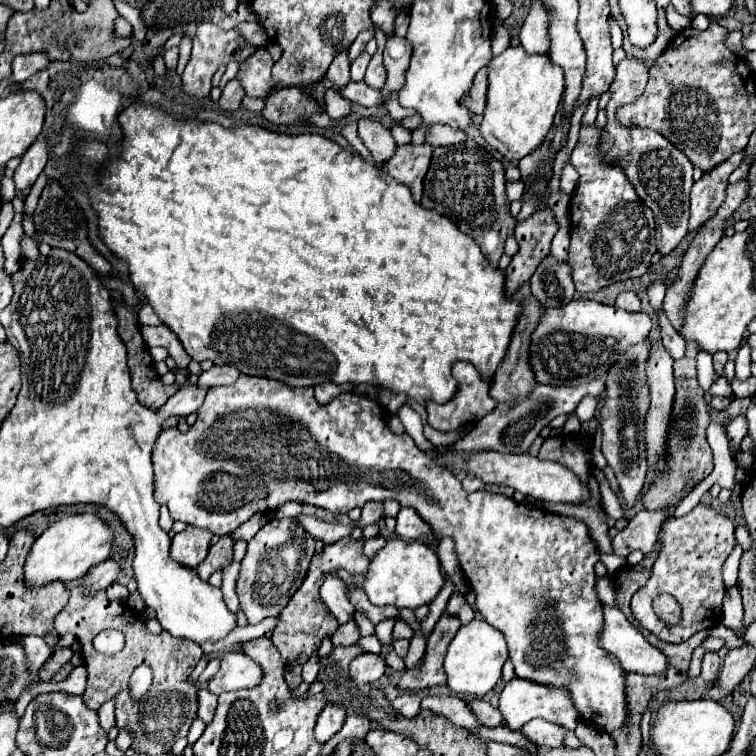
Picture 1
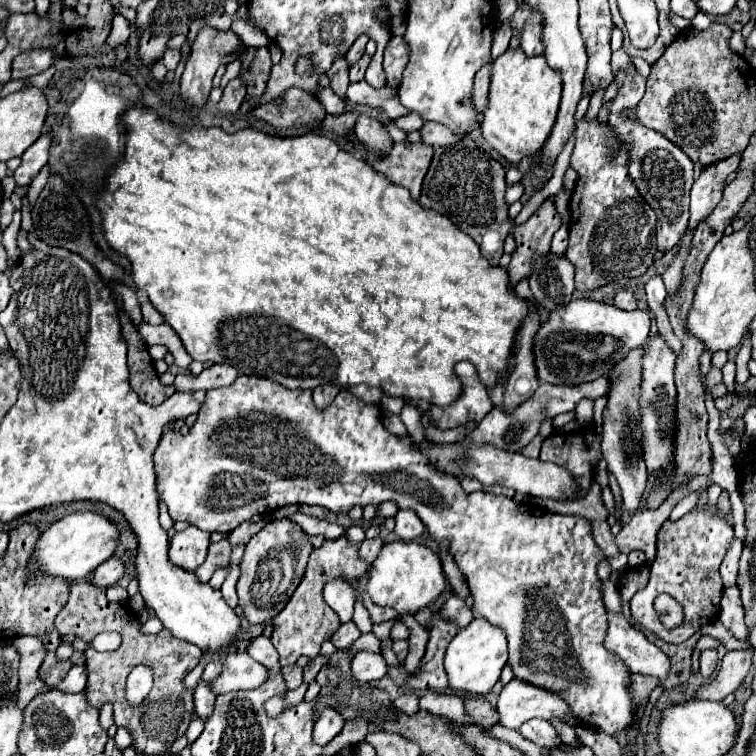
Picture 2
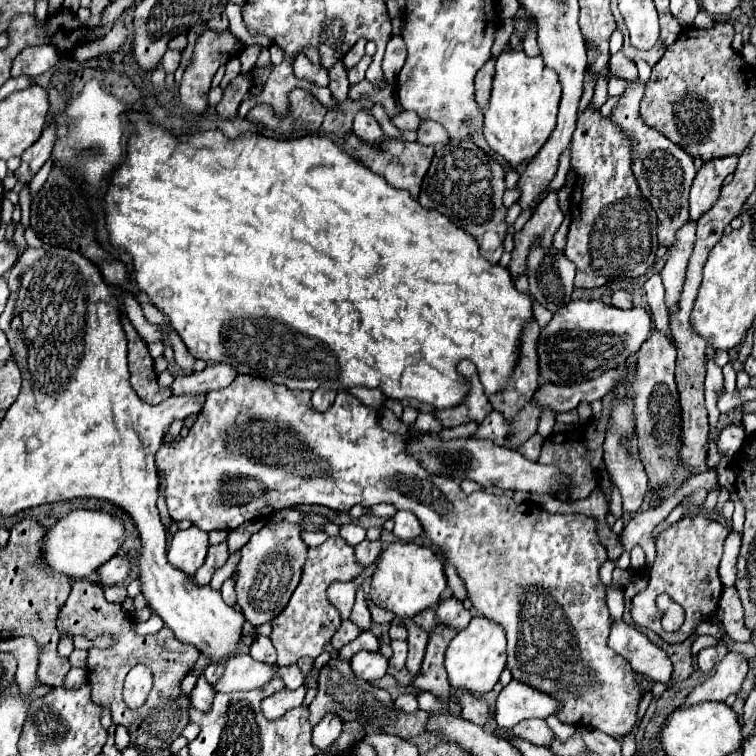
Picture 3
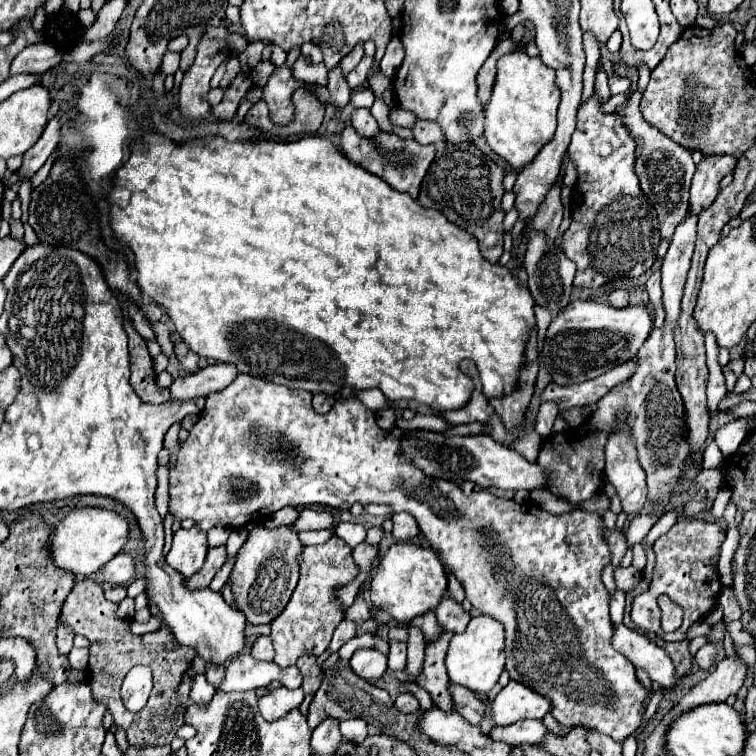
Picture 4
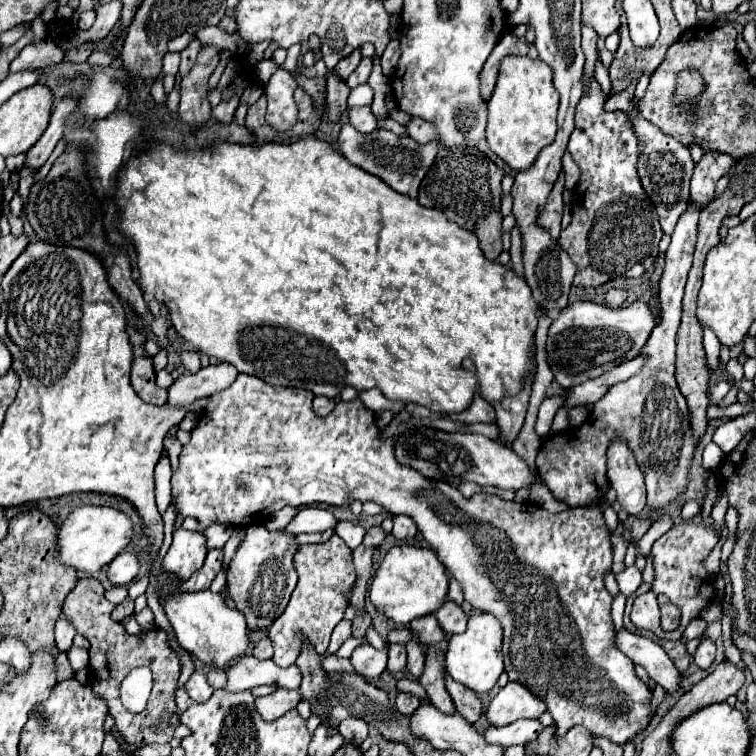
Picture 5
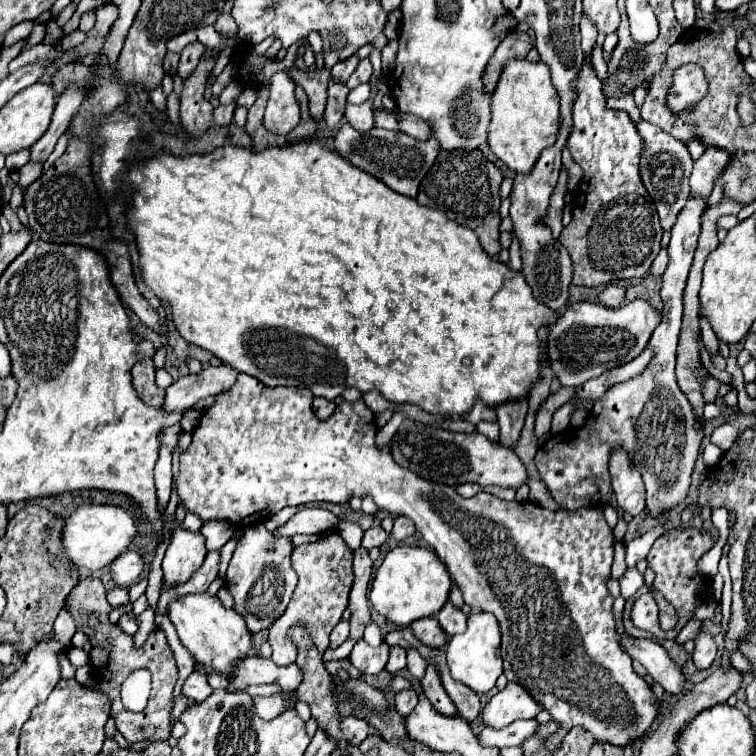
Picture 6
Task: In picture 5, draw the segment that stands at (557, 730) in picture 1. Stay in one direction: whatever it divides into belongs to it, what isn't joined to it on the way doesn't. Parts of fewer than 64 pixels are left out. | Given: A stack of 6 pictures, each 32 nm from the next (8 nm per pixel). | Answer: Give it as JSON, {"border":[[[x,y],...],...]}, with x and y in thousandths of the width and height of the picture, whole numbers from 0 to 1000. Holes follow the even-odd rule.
{"border":[[[683,952],[680,958],[664,960],[664,963],[653,963],[648,960],[640,968],[640,976],[648,984],[667,984],[667,987],[693,987],[696,981],[704,981],[712,976],[712,971],[717,968],[717,958],[712,952]]]}

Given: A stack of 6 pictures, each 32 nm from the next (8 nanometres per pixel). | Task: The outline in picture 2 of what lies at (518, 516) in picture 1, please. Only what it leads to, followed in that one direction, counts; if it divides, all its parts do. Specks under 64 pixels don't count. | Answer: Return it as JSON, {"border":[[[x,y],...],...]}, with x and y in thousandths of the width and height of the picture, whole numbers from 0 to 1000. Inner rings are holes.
{"border":[[[315,497],[310,508],[296,511],[296,513],[283,513],[272,519],[272,529],[267,534],[267,540],[262,542],[262,556],[259,561],[251,566],[249,574],[235,574],[233,569],[222,569],[214,574],[212,587],[204,598],[204,622],[206,622],[206,651],[209,651],[209,661],[220,664],[228,688],[241,688],[249,690],[265,701],[272,704],[291,704],[291,706],[304,706],[312,696],[317,696],[320,690],[331,688],[336,680],[352,680],[354,675],[362,677],[365,672],[373,672],[378,667],[418,667],[426,672],[434,672],[439,677],[460,677],[468,669],[484,669],[484,667],[505,667],[511,661],[519,661],[526,667],[526,672],[542,672],[553,680],[553,685],[563,693],[571,714],[585,717],[585,714],[595,714],[595,730],[608,751],[608,757],[614,759],[622,786],[627,788],[627,804],[630,810],[643,817],[651,828],[659,828],[661,833],[667,833],[669,844],[672,844],[672,862],[675,862],[675,881],[680,886],[680,894],[709,905],[714,910],[725,910],[733,915],[741,915],[746,921],[746,926],[751,926],[757,944],[765,950],[767,958],[775,960],[786,960],[799,966],[802,971],[815,971],[823,968],[825,963],[831,963],[839,952],[839,937],[836,937],[836,923],[833,923],[833,910],[831,910],[831,899],[833,899],[833,889],[831,884],[825,884],[825,878],[820,878],[820,873],[815,873],[815,868],[810,868],[810,862],[804,862],[796,852],[799,847],[799,831],[804,831],[802,823],[802,802],[796,796],[796,786],[794,786],[794,765],[788,759],[788,749],[791,743],[799,741],[799,730],[791,725],[791,720],[783,712],[783,696],[778,688],[767,685],[767,683],[743,683],[743,680],[728,680],[725,675],[714,672],[714,669],[704,669],[704,667],[683,667],[677,659],[672,656],[656,656],[651,651],[624,651],[616,653],[608,643],[608,635],[603,635],[601,630],[590,627],[590,624],[579,624],[566,603],[561,603],[556,595],[550,595],[550,587],[545,585],[542,577],[521,577],[516,574],[503,556],[503,537],[500,534],[489,534],[481,532],[476,526],[471,526],[468,521],[463,521],[460,516],[452,516],[442,532],[423,542],[415,537],[413,529],[413,516],[384,516],[362,503],[354,500],[341,500],[341,497]]]}

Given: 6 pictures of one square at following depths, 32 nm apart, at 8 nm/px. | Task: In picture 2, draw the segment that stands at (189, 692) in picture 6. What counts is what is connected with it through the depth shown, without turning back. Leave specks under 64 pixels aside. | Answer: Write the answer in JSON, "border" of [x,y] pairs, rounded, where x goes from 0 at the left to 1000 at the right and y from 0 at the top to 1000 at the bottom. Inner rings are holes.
{"border":[[[265,902],[265,905],[259,907],[259,913],[257,913],[257,926],[259,926],[259,944],[262,944],[267,952],[272,952],[272,950],[280,944],[280,939],[283,939],[286,918],[278,913],[275,905]]]}

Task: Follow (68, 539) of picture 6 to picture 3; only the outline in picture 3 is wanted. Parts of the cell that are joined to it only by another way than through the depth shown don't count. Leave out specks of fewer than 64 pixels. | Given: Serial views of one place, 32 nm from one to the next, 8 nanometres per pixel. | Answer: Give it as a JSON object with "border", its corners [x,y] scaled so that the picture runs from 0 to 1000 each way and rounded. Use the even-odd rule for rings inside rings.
{"border":[[[98,675],[82,688],[77,688],[58,709],[53,733],[69,757],[85,759],[90,765],[114,765],[127,757],[138,743],[143,743],[164,717],[164,693],[130,675]]]}

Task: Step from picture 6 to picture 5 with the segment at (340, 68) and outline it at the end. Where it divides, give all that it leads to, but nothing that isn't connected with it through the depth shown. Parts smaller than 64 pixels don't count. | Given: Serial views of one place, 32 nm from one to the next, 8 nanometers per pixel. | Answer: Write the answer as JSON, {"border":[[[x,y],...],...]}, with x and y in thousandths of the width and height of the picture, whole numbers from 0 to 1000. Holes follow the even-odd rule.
{"border":[[[471,63],[463,74],[458,74],[455,79],[450,79],[450,85],[444,85],[444,95],[450,95],[450,103],[452,106],[458,106],[460,103],[460,98],[474,87],[474,82],[476,82],[476,77],[479,77],[479,71],[476,71],[476,63]]]}

